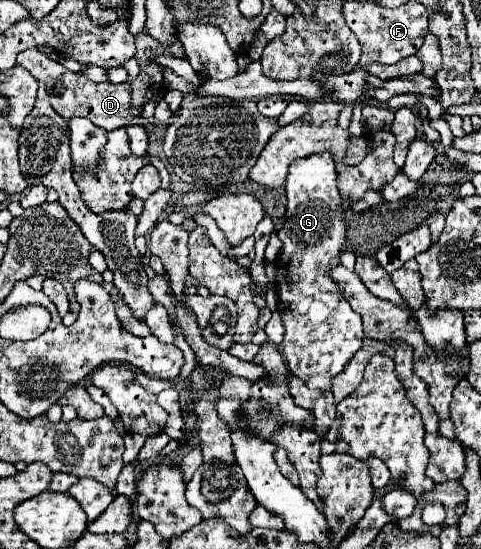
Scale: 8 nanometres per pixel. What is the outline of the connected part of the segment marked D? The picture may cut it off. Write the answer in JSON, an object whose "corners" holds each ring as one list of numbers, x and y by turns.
{"corners":[[27,49,21,55,17,55,17,65,25,67,29,73,35,75,35,79,39,81,37,99,47,101,65,121,69,121,73,117,87,117,87,119,91,119,93,125,97,125,105,131,113,131,113,129,127,127,127,125,135,123,135,119,139,119,143,113,143,107,131,105,129,83,119,83,119,85,95,83,81,73,69,71,67,67,63,67,61,63,53,61,51,57,39,53,37,49]]}

